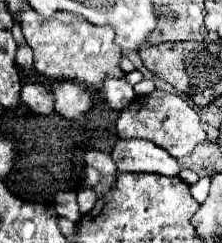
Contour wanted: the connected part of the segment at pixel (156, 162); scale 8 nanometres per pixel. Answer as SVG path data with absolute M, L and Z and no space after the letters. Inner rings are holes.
M118 139L112 151L112 159L118 171L130 173L160 173L174 177L182 169L170 153L146 139Z

